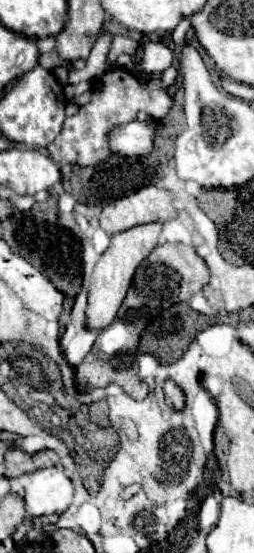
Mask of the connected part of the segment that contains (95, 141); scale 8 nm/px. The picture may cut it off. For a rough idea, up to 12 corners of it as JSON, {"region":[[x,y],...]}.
{"region":[[112,68],[48,146],[60,164],[94,166],[110,132],[138,112],[162,120],[160,78]]}

